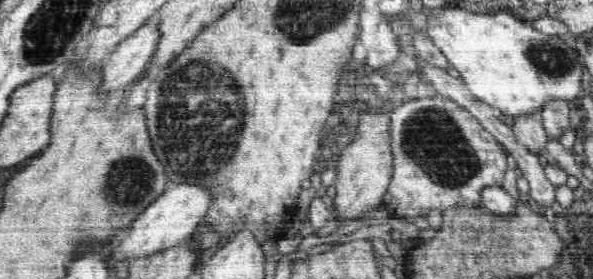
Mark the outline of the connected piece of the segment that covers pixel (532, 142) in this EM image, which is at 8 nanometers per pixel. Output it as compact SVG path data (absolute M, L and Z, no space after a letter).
M536 114L514 116L512 129L518 143L530 152L540 156L545 153L548 135L543 126L542 116Z

